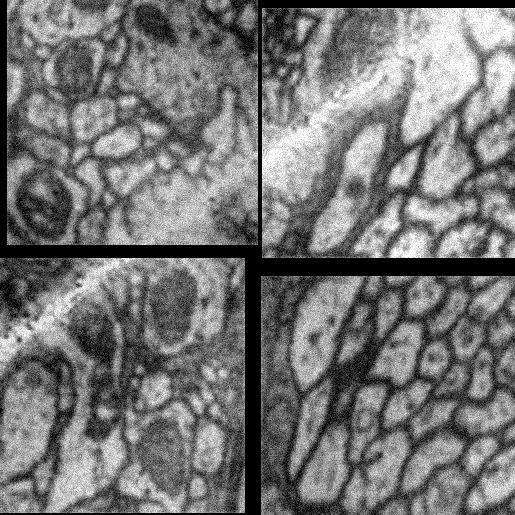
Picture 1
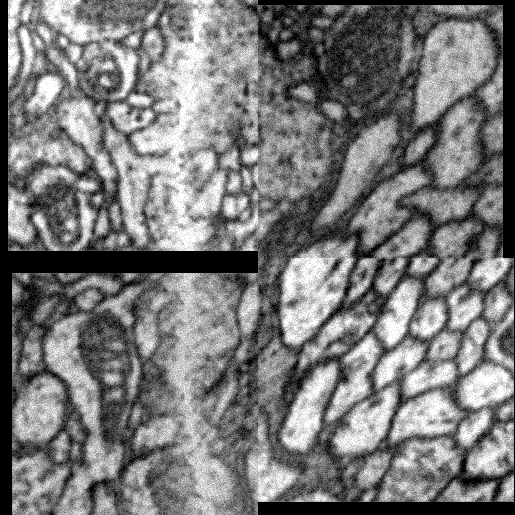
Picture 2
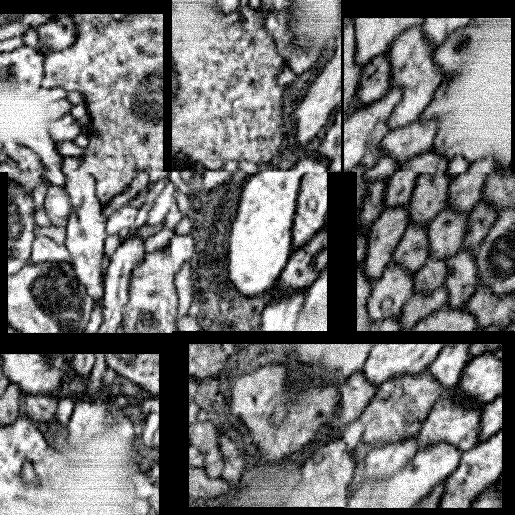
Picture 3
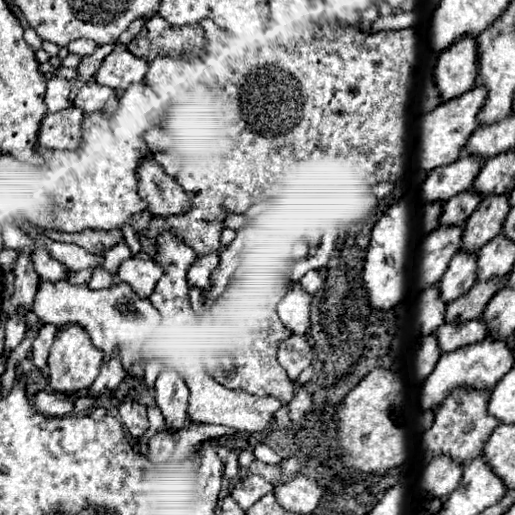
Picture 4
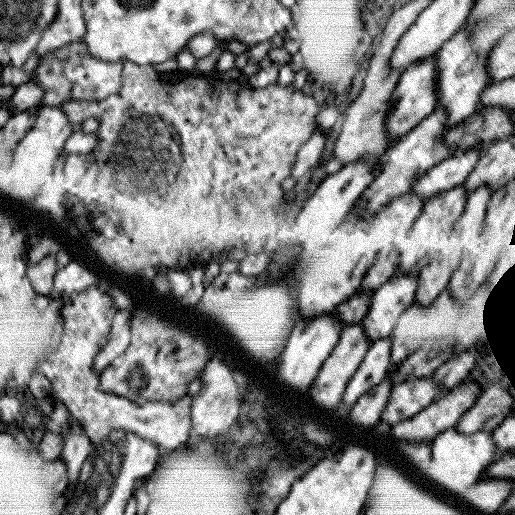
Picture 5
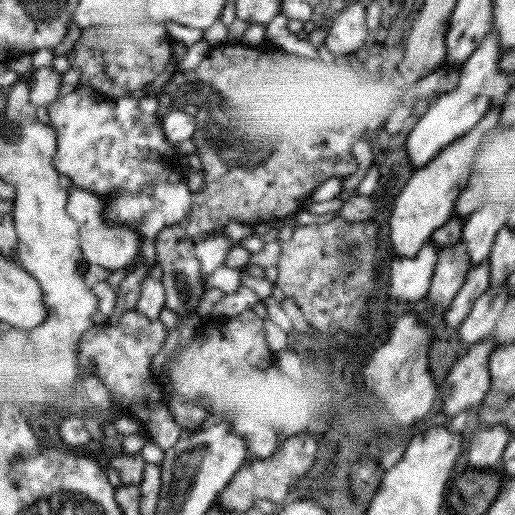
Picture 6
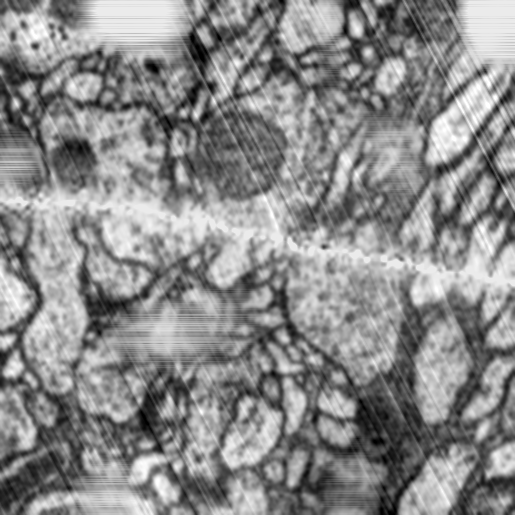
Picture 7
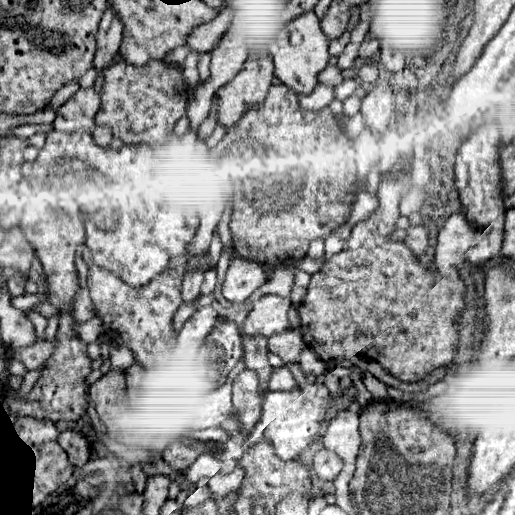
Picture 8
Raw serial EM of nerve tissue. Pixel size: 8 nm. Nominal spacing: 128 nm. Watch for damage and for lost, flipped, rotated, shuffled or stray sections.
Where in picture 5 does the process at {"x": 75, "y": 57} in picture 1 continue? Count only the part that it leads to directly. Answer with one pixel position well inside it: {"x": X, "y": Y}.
{"x": 27, "y": 95}

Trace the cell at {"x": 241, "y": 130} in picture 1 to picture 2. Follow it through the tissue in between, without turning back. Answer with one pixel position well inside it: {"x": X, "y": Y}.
{"x": 250, "y": 157}

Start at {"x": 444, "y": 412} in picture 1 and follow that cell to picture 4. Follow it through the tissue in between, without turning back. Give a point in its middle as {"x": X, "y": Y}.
{"x": 452, "y": 336}

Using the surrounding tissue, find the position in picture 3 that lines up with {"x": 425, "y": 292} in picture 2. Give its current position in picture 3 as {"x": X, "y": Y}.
{"x": 395, "y": 241}

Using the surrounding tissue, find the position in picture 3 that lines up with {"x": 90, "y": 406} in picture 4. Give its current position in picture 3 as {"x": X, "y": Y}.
{"x": 1, "y": 413}

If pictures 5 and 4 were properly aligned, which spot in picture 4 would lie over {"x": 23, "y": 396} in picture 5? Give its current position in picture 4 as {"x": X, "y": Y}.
{"x": 114, "y": 385}

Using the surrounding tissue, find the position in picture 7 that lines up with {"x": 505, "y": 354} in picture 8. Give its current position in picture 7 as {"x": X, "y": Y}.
{"x": 464, "y": 381}

